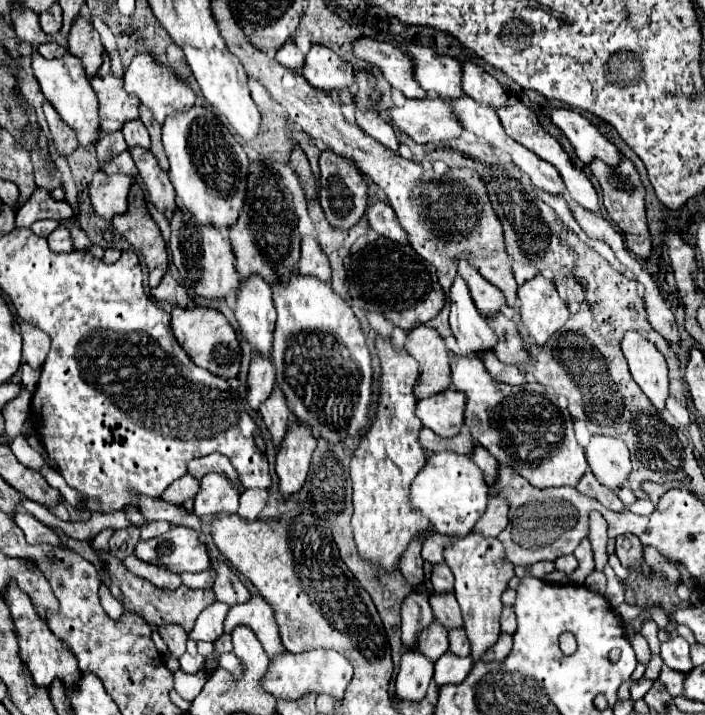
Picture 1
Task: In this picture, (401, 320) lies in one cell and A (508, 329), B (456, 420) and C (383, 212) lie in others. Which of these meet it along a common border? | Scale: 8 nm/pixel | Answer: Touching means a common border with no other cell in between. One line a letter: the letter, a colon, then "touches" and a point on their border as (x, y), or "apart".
A: apart
B: apart
C: touches (389, 238)

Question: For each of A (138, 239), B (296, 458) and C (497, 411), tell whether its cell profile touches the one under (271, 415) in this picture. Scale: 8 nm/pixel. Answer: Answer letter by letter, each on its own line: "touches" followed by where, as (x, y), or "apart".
A: apart
B: touches (284, 437)
C: apart

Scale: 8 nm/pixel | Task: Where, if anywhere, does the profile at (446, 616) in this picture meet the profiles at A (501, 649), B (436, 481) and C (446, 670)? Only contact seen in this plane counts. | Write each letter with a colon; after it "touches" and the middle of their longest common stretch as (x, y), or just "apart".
A: apart
B: apart
C: apart

